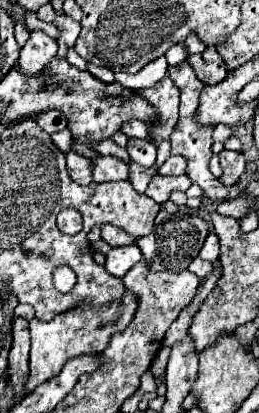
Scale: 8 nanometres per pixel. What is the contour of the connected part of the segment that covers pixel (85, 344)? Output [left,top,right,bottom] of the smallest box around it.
[27,289,137,391]

